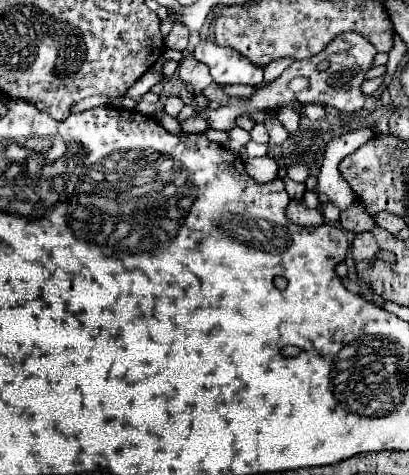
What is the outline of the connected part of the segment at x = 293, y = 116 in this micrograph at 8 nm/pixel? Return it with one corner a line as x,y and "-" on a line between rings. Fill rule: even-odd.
288,107
280,108
280,110
278,110
278,118
280,118
282,124
288,128
290,134
300,132
300,115
294,109
-
286,112
290,112
290,114
286,114

